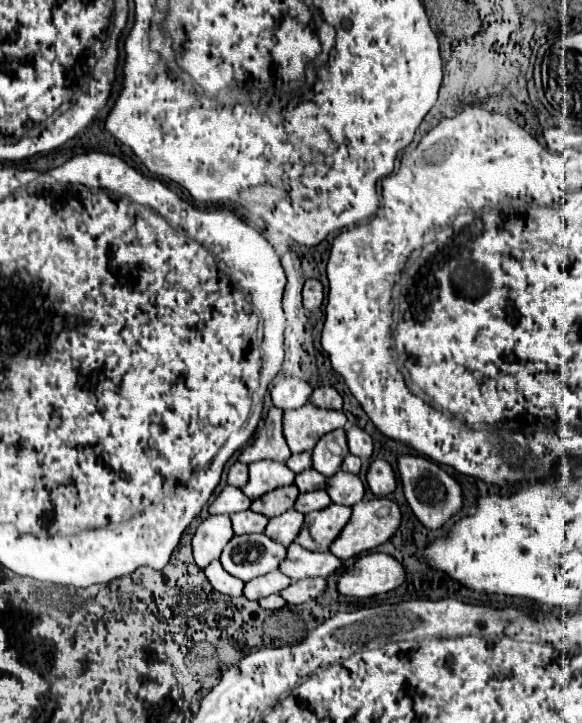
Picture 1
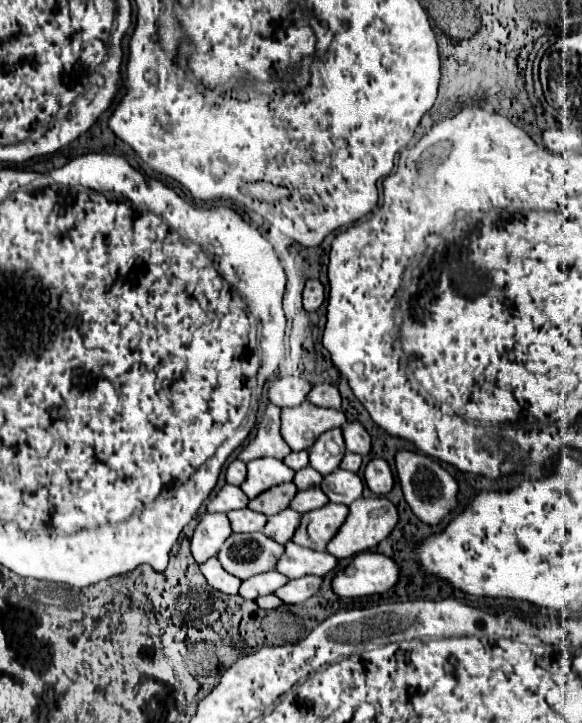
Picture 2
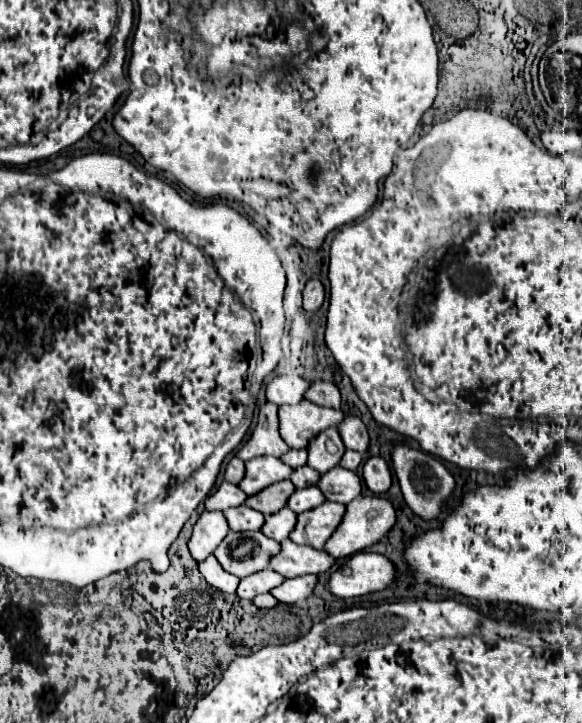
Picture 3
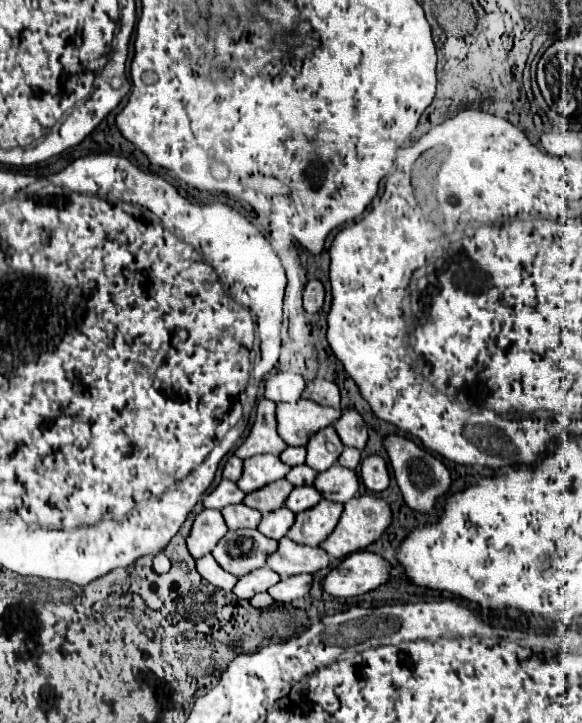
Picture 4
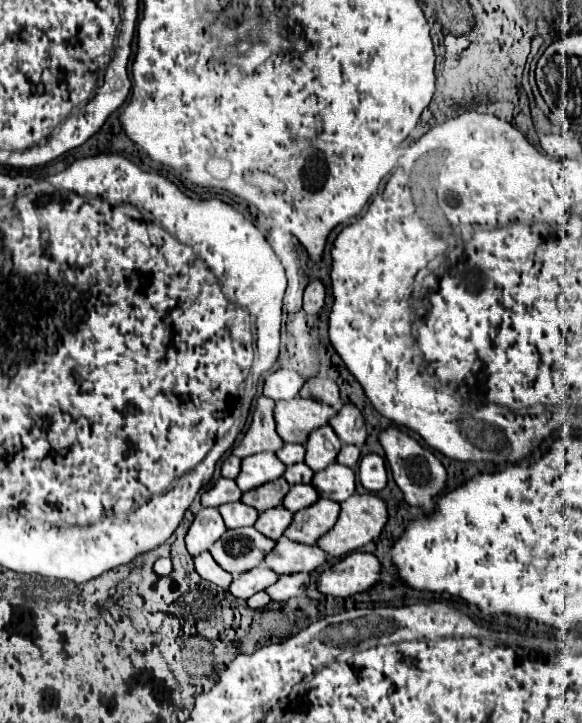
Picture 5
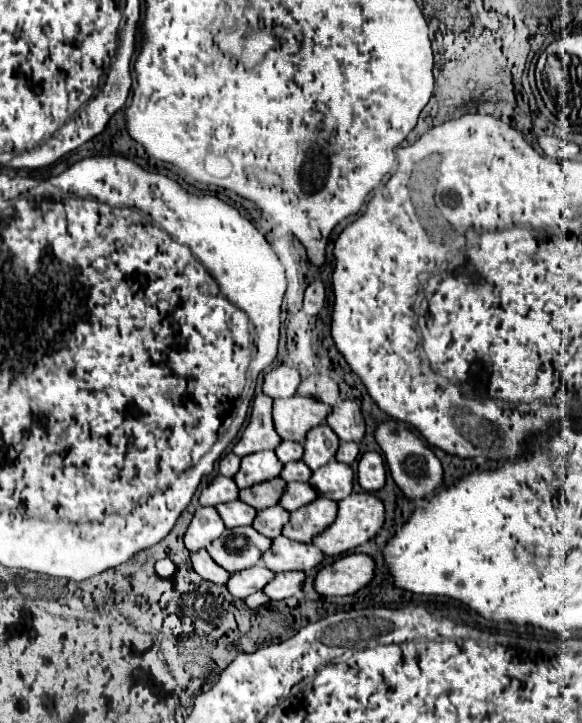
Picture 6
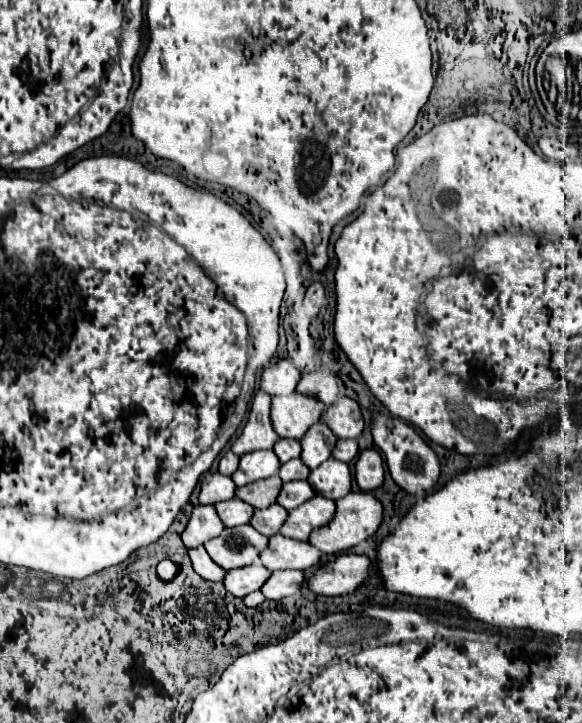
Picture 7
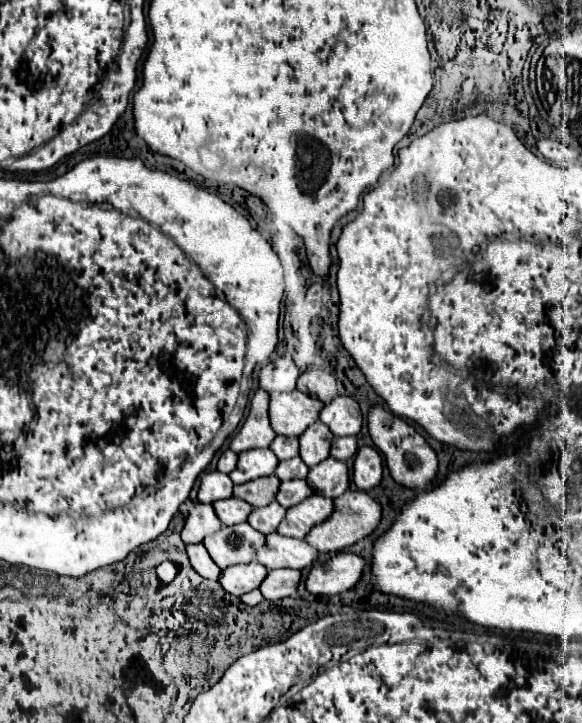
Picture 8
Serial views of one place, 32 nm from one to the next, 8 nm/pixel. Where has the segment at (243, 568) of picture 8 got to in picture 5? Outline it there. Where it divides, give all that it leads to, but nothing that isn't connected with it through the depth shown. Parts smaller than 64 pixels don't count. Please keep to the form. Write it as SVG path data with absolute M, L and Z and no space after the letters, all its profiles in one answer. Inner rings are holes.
M264 564L248 570L248 572L242 572L240 576L236 576L230 584L230 592L236 596L236 598L250 598L252 594L260 592L260 590L266 590L270 584L274 584L278 578L278 574L274 574L270 568L266 568Z

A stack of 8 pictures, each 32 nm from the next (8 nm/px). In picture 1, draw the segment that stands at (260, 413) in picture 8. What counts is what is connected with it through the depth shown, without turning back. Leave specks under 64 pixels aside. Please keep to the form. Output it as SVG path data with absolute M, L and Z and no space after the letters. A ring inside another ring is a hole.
M272 406L264 420L262 426L256 432L256 438L240 452L238 460L244 464L256 462L256 460L278 460L278 462L286 462L290 456L290 448L282 436L282 410Z

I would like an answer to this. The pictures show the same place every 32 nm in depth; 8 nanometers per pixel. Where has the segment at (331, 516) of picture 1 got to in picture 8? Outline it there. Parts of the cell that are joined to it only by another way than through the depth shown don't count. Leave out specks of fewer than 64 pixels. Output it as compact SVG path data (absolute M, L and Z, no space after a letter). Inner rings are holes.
M312 494L304 498L300 504L286 510L284 520L280 522L278 534L290 536L290 538L304 538L308 530L320 522L324 522L334 510L334 502L326 496Z

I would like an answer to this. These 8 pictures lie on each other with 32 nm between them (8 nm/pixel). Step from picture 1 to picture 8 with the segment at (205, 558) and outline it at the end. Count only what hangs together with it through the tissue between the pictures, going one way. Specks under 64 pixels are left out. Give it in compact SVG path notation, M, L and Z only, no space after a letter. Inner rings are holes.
M194 504L188 510L184 528L182 528L182 540L184 544L196 544L202 542L208 534L218 532L222 522L218 520L214 508L210 504Z

